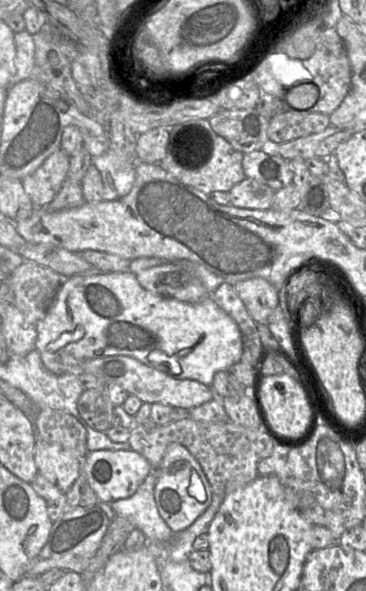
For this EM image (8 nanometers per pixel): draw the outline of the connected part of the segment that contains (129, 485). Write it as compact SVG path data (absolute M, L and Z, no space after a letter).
M133 450L89 451L82 461L82 474L86 482L104 503L132 496L152 470L150 463Z

